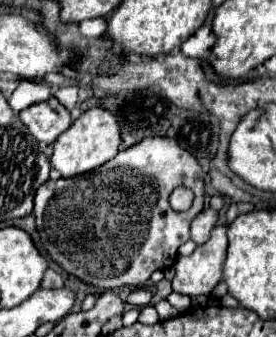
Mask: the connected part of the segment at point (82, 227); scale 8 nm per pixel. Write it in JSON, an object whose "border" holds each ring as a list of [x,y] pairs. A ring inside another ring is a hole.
{"border":[[[145,137],[133,147],[121,149],[115,159],[107,161],[95,171],[47,181],[35,193],[33,215],[37,221],[37,231],[49,257],[71,277],[81,279],[97,289],[117,289],[117,287],[139,287],[143,285],[155,269],[169,269],[177,259],[177,249],[189,239],[189,225],[193,217],[203,209],[203,169],[197,159],[177,145],[169,137]],[[175,187],[189,187],[195,193],[189,211],[177,213],[169,207],[169,193]]]}

